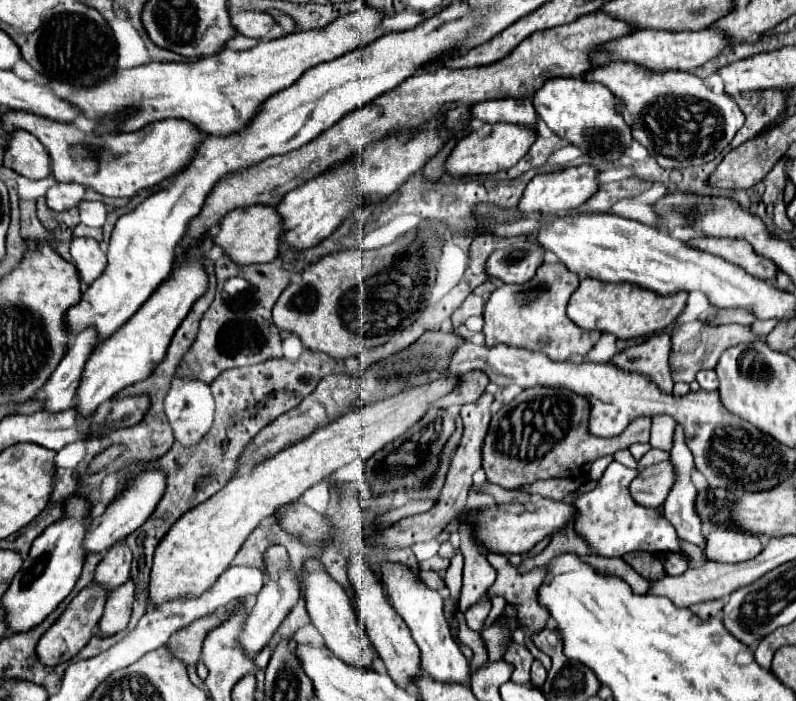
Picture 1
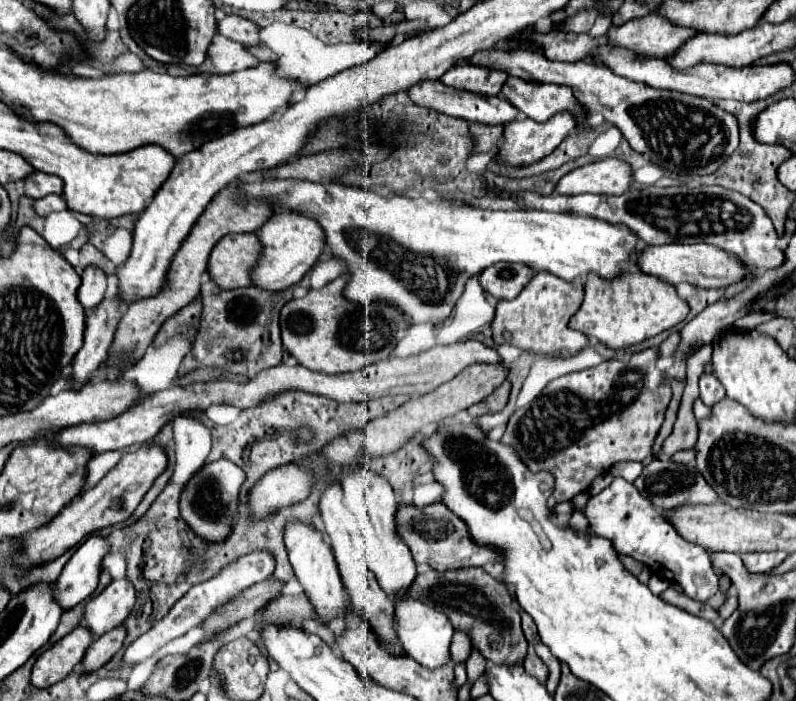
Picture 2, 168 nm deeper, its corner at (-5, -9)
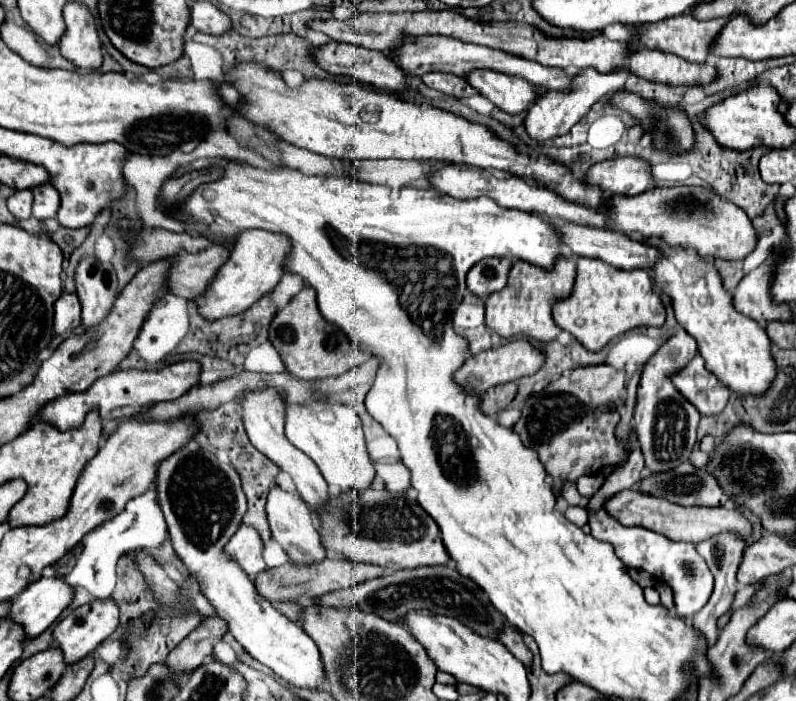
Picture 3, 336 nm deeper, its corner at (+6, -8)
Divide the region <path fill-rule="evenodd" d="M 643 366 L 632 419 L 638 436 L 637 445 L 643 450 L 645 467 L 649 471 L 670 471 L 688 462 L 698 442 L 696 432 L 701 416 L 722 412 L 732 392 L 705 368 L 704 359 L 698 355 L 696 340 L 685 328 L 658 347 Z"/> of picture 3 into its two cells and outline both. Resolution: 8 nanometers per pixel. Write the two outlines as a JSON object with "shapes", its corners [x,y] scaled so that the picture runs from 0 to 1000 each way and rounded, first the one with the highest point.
{"shapes":[[[[856,468],[827,495],[808,521],[794,602],[802,622],[800,635],[808,642],[810,666],[820,675],[842,672],[848,665],[864,659],[877,631],[874,616],[881,598],[878,585],[848,553],[844,544],[844,538],[859,526],[876,505],[874,485],[861,468]]],[[[877,505],[844,538],[844,544],[848,553],[873,578],[881,593],[898,593],[907,588],[920,563],[918,556],[903,546],[896,532],[886,525],[884,512]]]]}

